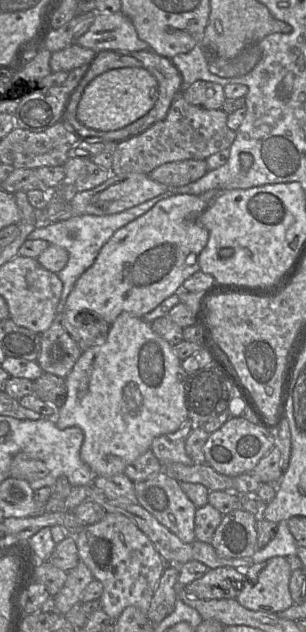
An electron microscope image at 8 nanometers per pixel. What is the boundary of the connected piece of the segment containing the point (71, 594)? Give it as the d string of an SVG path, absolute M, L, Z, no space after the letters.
M81 560L67 572L67 579L59 593L54 597L56 611L64 616L76 604L81 603L81 595L94 577Z

